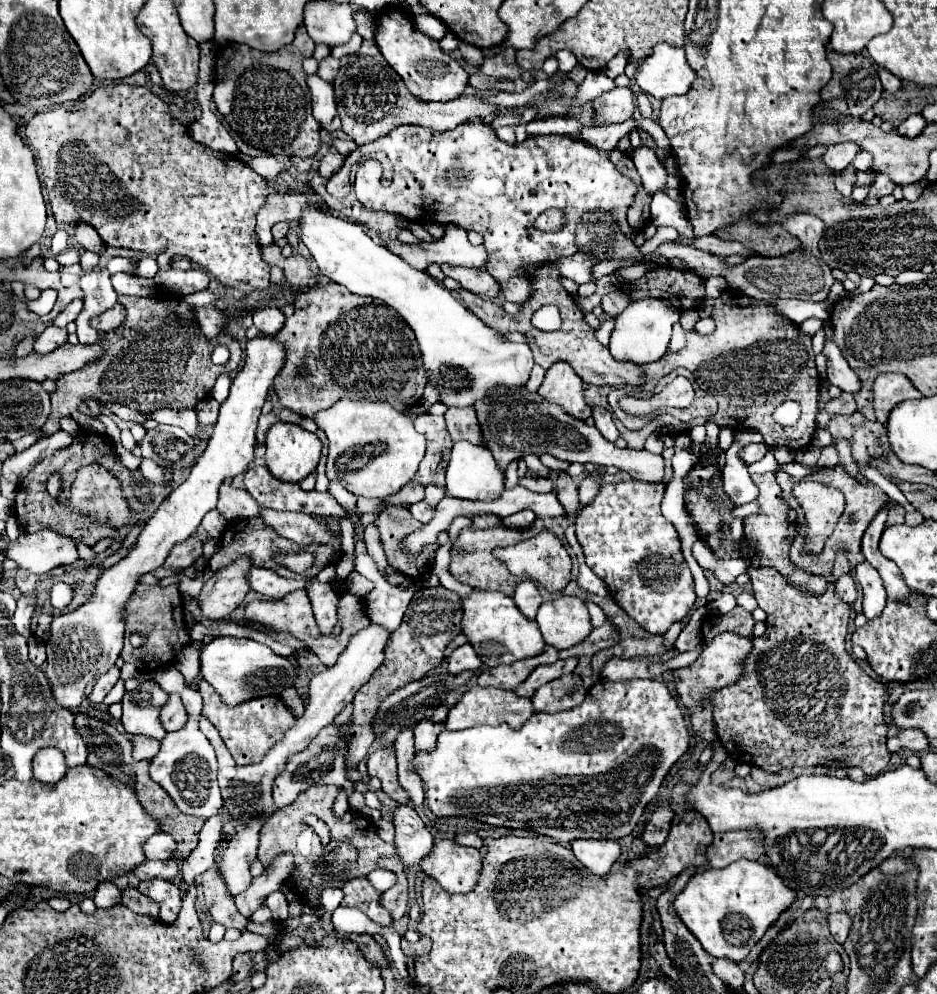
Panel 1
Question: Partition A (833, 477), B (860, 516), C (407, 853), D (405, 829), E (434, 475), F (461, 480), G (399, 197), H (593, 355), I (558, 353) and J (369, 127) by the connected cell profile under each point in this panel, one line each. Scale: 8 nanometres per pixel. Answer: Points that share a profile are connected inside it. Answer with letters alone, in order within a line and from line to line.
A B
C D
E
F
G
H I
J

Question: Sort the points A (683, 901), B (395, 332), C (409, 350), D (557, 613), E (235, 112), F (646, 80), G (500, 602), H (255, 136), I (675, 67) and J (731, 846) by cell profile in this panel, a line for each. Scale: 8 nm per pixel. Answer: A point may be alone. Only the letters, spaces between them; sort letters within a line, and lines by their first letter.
A
B C
D
E H
F I
G
J

